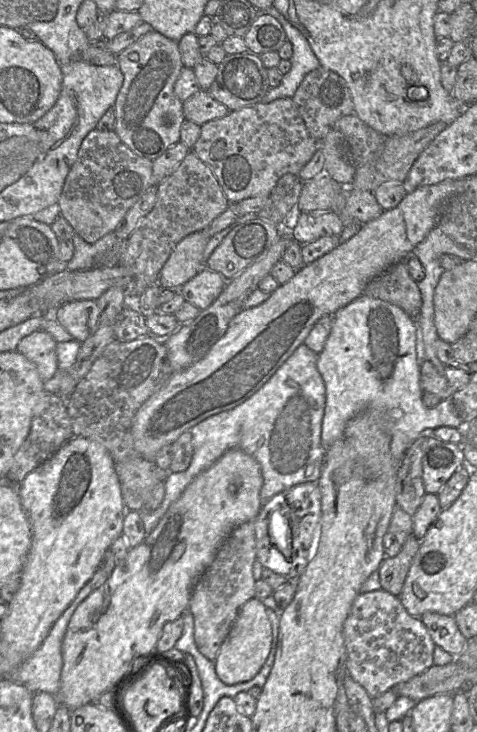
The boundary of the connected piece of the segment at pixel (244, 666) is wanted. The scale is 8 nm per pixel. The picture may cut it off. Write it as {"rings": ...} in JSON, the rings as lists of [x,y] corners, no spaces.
{"rings":[[[253,597],[240,608],[228,636],[220,647],[214,661],[218,678],[227,685],[253,679],[267,660],[271,644],[272,626],[266,613],[266,606],[260,599]]]}

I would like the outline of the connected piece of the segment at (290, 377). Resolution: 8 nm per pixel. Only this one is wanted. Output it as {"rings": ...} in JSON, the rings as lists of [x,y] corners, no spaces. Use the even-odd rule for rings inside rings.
{"rings":[[[302,343],[248,399],[232,409],[207,417],[190,429],[194,445],[190,465],[181,472],[169,471],[164,481],[165,495],[158,508],[138,510],[146,536],[190,482],[230,449],[241,449],[260,464],[262,501],[297,484],[318,482],[326,452],[321,441],[326,391],[324,380],[317,369],[317,360],[318,354]]]}

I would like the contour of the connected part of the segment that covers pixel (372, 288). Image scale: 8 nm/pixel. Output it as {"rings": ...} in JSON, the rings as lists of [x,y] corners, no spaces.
{"rings":[[[407,259],[370,281],[362,295],[398,306],[412,319],[418,318],[422,307],[421,293],[409,274]]]}

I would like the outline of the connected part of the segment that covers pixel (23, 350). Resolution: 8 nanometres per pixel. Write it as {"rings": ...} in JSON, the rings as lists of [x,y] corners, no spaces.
{"rings":[[[34,331],[19,342],[16,351],[32,362],[40,378],[47,382],[58,370],[55,339],[46,331]]]}

